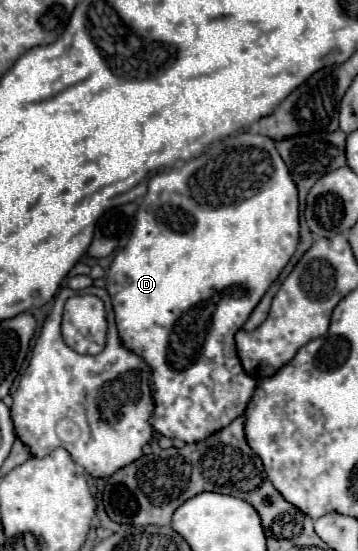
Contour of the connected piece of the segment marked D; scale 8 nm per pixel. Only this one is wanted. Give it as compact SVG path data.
M242 128L238 138L232 138L228 142L226 142L226 138L214 140L212 144L208 144L204 148L204 152L200 156L192 158L188 164L158 172L148 180L148 194L144 196L144 200L140 204L140 210L136 216L136 226L132 230L132 236L130 236L126 248L116 254L116 258L110 266L110 272L106 276L106 290L112 296L116 324L118 324L118 332L120 332L122 342L152 366L152 396L156 402L156 410L154 410L154 416L150 422L158 434L168 436L168 438L178 438L182 442L198 442L198 440L204 440L206 436L222 430L224 426L228 426L234 418L238 418L246 410L246 406L256 390L256 380L244 372L244 368L238 360L236 346L234 346L234 334L244 326L250 312L256 308L256 304L264 296L264 292L270 288L270 284L280 276L282 268L294 256L298 242L300 242L298 188L296 188L294 180L290 178L288 168L274 146L274 140L270 140L268 136L258 136L258 134L250 132L248 128Z

